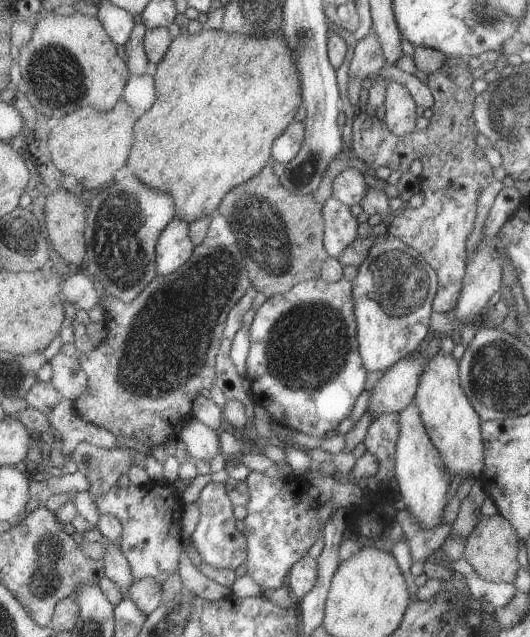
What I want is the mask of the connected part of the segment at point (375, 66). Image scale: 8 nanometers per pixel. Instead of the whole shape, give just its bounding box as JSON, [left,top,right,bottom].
[349,25,387,82]

